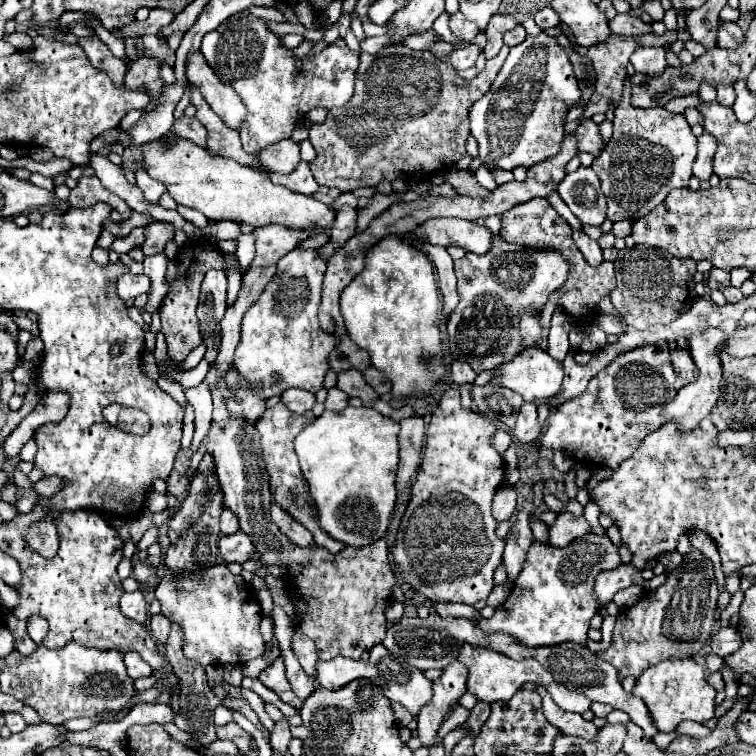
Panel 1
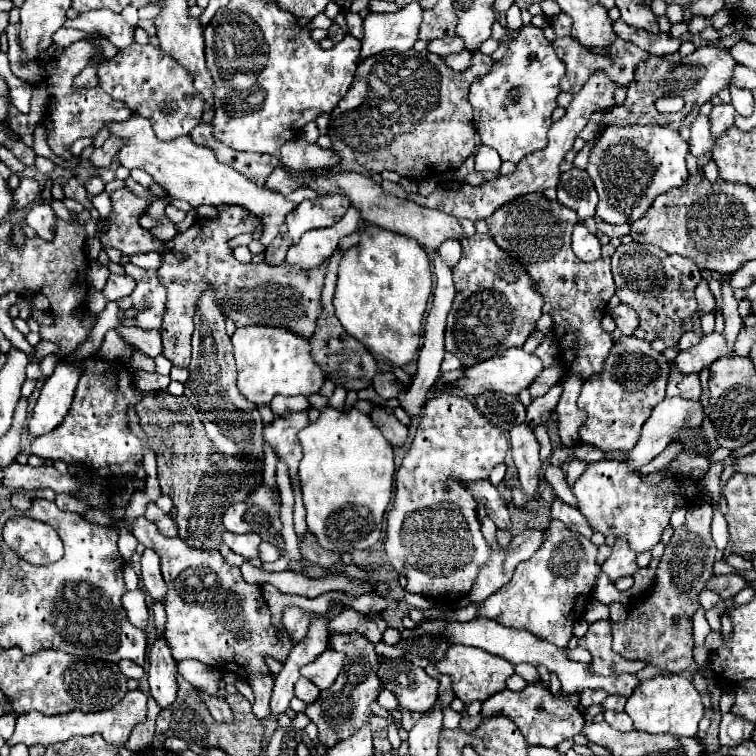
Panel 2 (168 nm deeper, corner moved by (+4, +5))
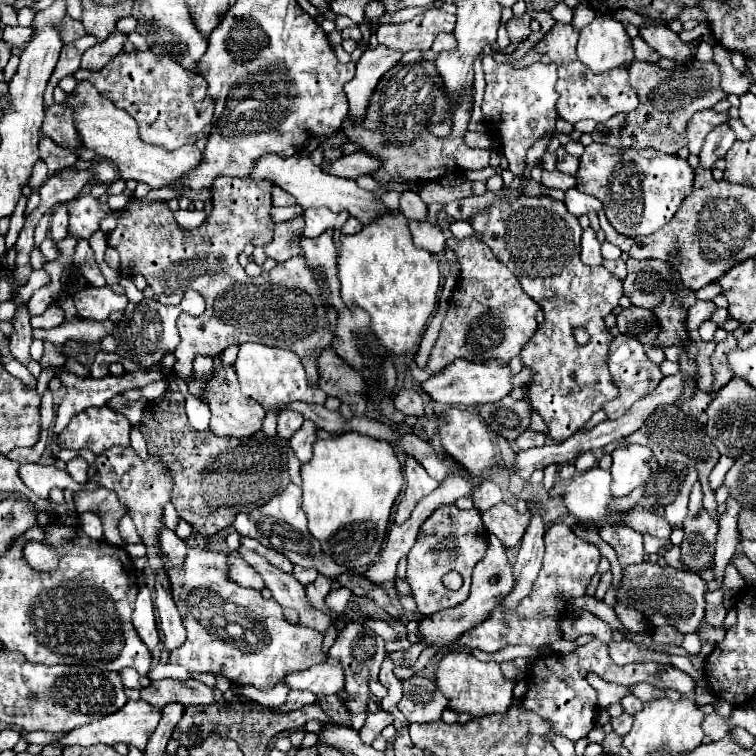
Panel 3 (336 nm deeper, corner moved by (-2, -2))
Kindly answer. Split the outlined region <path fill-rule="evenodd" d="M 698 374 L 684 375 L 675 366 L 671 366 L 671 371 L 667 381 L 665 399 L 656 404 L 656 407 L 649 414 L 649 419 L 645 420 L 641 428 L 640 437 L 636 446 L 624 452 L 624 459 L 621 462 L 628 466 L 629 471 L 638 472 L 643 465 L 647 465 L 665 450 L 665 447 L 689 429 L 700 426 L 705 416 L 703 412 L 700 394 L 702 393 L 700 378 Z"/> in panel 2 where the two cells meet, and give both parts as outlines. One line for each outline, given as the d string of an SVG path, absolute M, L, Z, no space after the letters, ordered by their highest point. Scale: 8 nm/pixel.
M671 366L671 371L667 381L665 397L683 397L687 400L700 400L702 393L700 378L698 374L684 375L675 366Z
M665 397L649 414L649 419L645 420L641 428L640 437L636 446L624 452L624 459L621 462L628 466L629 471L638 472L643 465L647 465L665 450L665 447L672 442L672 439L678 437L678 434L684 433L689 429L695 429L700 426L705 413L702 403L699 400L687 400L683 397Z

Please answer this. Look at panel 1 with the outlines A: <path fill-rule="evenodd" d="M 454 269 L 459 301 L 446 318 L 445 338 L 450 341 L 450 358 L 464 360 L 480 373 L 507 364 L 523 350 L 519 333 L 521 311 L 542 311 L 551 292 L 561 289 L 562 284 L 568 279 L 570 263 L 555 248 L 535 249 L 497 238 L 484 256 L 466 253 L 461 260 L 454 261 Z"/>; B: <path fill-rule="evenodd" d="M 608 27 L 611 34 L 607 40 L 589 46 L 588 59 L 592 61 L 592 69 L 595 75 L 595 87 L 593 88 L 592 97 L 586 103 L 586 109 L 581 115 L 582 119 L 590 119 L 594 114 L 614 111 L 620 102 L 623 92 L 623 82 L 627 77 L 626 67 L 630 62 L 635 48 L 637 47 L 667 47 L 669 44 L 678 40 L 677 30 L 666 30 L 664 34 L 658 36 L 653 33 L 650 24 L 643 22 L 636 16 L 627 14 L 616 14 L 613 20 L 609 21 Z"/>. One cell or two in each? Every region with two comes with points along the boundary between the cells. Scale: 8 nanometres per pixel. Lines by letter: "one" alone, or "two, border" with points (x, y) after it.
A: one
B: two, border (652, 32), (645, 31), (632, 36), (611, 33)

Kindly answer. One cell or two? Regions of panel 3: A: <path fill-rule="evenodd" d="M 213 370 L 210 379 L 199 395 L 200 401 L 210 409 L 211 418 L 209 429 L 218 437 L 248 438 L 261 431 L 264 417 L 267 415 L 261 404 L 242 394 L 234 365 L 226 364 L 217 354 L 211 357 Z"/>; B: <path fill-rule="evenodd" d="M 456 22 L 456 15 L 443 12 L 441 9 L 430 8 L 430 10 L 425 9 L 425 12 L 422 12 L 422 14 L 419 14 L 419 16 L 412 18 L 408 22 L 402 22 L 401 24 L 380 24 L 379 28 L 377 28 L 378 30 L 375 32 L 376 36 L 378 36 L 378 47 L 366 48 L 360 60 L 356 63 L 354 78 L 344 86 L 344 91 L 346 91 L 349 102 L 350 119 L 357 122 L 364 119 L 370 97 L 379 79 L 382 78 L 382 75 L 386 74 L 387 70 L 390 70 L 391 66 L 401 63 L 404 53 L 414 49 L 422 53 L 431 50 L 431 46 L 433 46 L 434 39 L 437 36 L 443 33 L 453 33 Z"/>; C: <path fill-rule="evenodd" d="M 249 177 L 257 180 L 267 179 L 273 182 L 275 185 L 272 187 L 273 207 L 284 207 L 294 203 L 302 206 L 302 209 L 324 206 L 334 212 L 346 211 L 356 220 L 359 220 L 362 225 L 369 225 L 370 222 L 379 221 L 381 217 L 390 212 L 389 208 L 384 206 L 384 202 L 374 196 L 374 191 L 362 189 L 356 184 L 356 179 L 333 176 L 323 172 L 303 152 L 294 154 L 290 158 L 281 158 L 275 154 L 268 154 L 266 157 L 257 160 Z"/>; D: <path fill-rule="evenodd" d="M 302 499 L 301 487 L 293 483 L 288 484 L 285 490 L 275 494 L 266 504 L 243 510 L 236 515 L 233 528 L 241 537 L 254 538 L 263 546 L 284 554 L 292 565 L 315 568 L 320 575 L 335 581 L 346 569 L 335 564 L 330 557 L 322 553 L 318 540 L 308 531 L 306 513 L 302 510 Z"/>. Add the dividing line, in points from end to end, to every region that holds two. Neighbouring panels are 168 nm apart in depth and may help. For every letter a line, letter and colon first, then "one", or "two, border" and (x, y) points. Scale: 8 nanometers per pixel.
A: one
B: two, border (379, 44), (382, 43), (399, 49), (403, 53)
C: two, border (275, 185), (287, 191), (296, 202)
D: one

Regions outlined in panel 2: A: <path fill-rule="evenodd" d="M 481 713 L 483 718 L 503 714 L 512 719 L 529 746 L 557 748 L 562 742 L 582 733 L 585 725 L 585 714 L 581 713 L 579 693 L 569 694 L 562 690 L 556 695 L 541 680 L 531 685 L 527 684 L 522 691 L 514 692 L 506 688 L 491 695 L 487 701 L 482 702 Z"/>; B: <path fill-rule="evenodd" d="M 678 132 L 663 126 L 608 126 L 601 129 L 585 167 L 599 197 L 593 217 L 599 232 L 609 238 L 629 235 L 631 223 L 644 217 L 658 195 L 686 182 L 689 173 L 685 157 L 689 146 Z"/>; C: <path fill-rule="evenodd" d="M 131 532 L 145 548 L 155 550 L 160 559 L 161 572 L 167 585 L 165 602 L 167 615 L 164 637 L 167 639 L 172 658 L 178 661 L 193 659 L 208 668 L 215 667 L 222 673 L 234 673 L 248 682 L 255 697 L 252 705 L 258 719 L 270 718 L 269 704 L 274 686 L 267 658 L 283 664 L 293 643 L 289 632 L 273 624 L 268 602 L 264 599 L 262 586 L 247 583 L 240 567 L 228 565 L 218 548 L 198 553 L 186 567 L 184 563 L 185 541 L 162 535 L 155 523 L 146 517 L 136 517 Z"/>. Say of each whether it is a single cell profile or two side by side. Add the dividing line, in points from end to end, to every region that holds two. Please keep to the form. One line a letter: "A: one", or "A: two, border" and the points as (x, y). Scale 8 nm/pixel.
A: one
B: two, border (595, 216), (599, 216), (612, 224), (623, 222), (630, 224)
C: one

